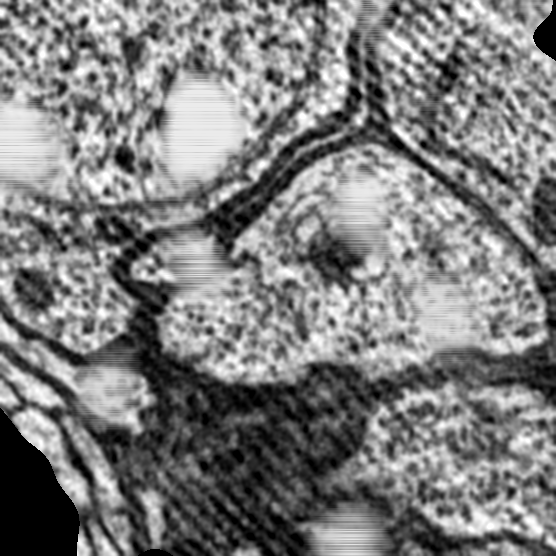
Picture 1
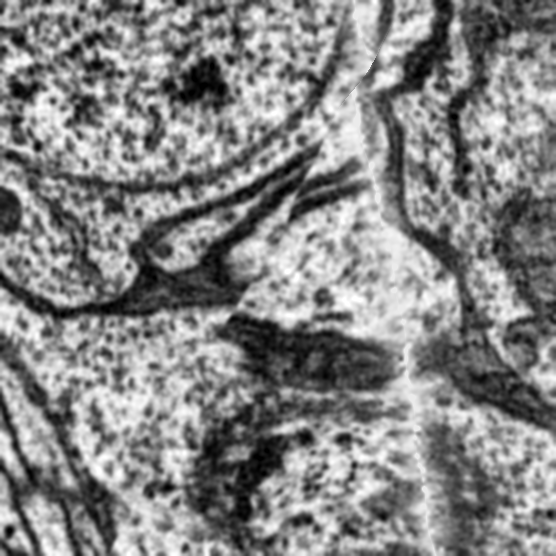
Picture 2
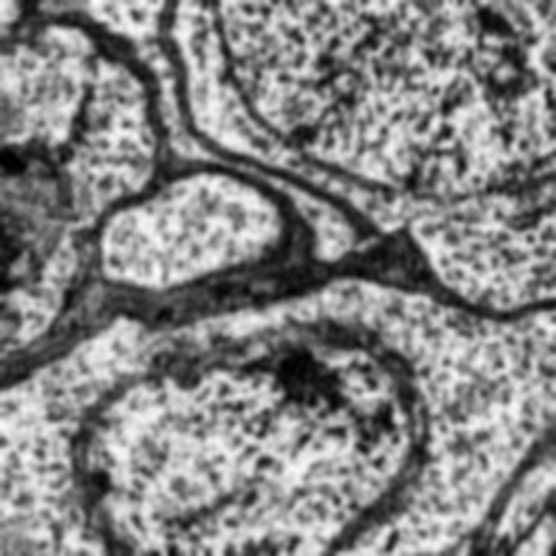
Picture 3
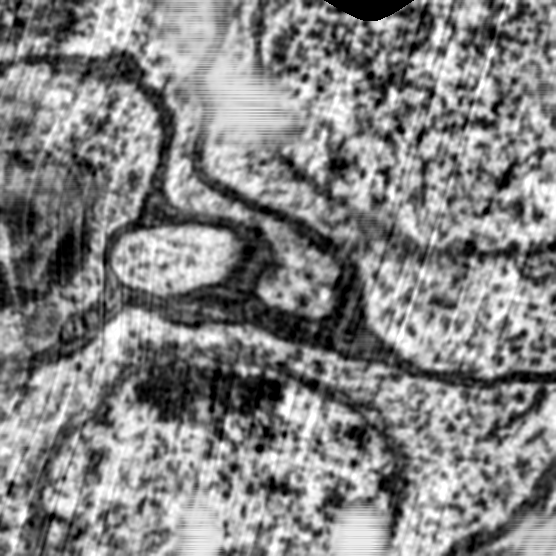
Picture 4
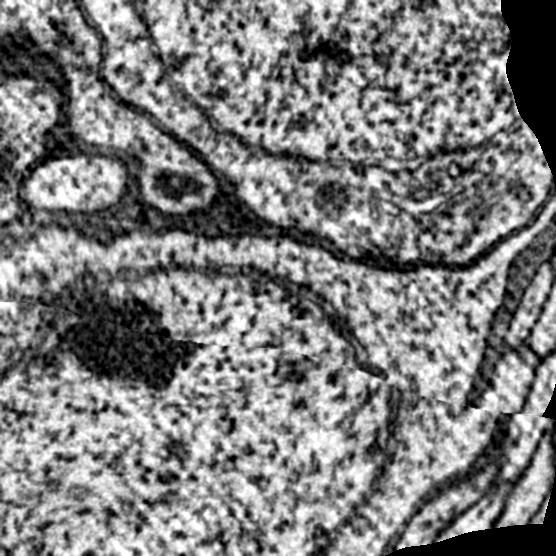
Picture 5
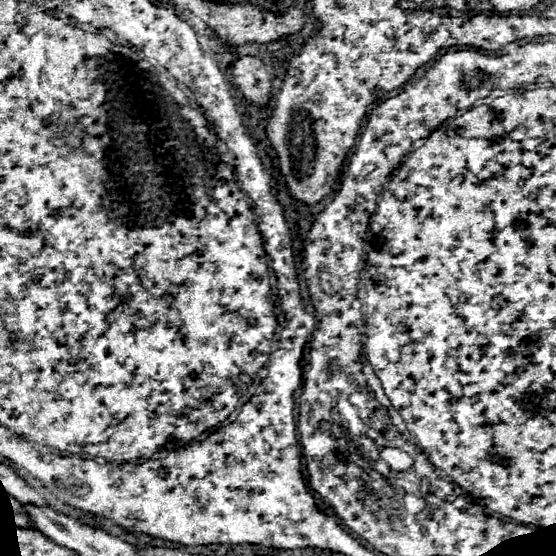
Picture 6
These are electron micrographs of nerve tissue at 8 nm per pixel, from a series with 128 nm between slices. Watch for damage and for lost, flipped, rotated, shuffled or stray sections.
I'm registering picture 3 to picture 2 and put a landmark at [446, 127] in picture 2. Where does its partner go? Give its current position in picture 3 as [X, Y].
[103, 95]

